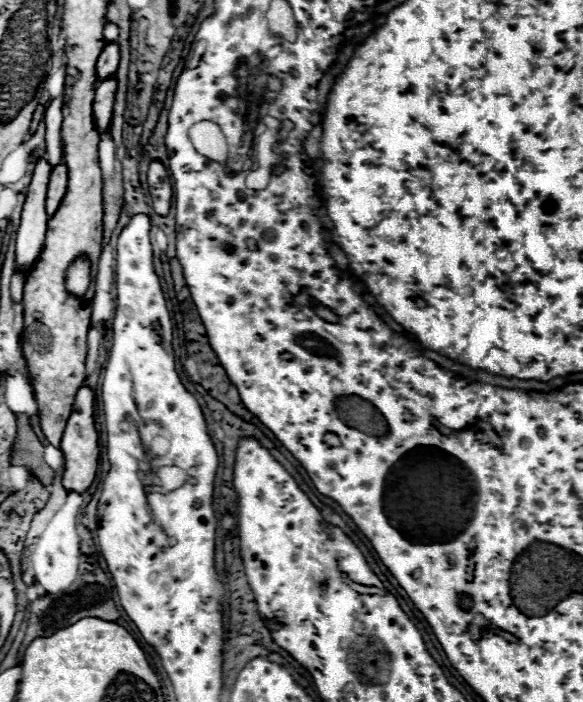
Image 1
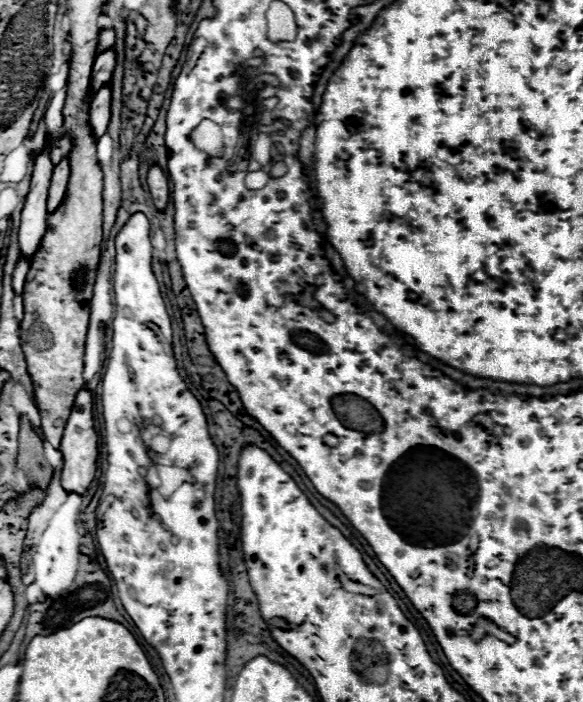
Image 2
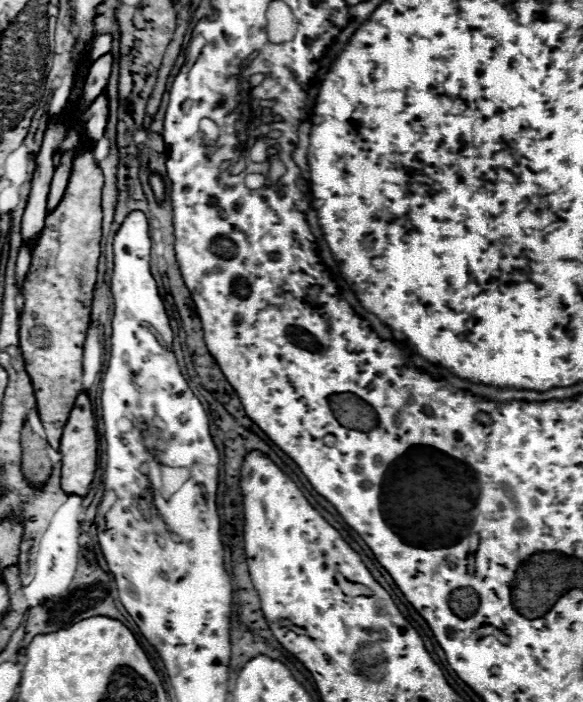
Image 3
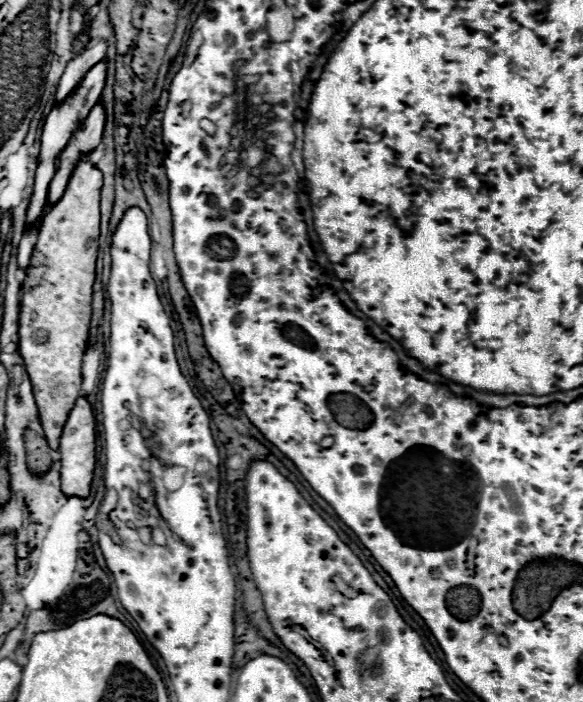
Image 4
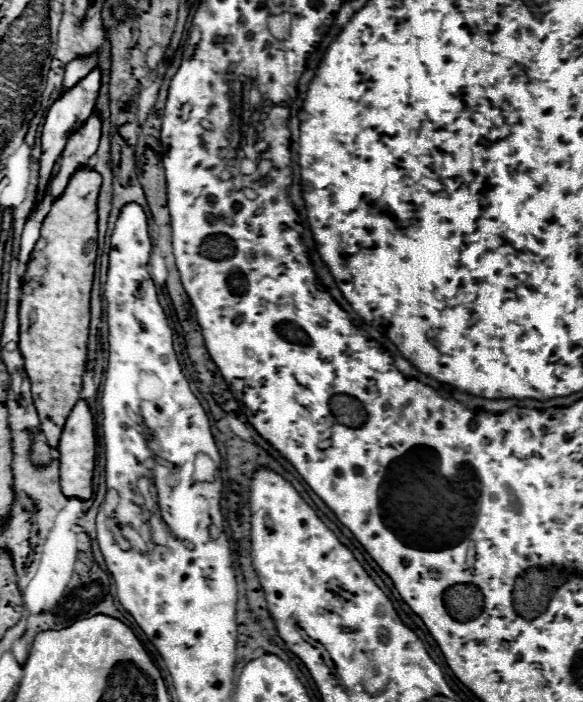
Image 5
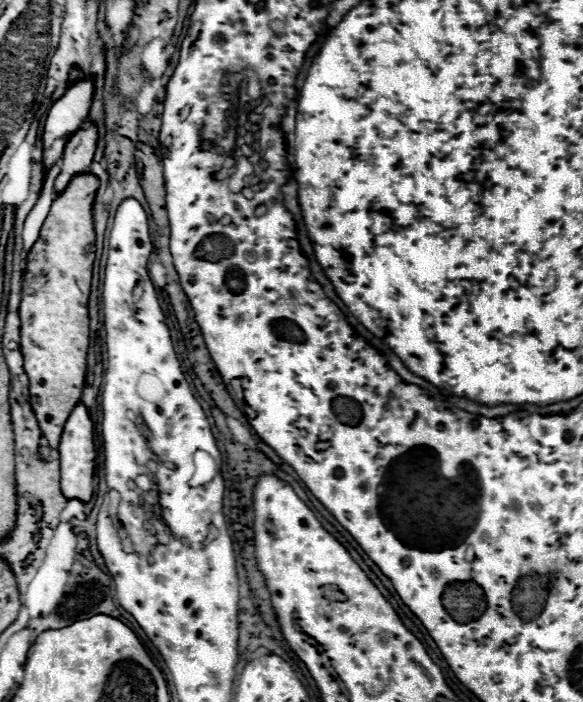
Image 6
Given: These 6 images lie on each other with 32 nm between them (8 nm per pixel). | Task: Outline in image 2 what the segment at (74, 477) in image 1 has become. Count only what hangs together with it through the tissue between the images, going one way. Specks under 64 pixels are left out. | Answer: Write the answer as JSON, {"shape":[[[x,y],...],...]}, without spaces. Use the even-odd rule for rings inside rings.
{"shape":[[[80,390],[74,400],[74,408],[70,412],[70,418],[66,422],[62,442],[60,442],[60,452],[62,452],[62,488],[66,492],[74,494],[84,494],[94,480],[96,474],[96,460],[98,460],[98,434],[94,430],[94,420],[92,420],[92,394],[88,390]]]}

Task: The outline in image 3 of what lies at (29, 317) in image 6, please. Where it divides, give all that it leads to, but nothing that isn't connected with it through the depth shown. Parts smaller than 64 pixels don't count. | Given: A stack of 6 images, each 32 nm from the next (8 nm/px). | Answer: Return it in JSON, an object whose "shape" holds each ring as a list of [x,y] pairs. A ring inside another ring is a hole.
{"shape":[[[92,148],[80,150],[72,166],[64,200],[60,200],[60,204],[52,212],[48,212],[44,220],[44,232],[40,232],[38,236],[38,242],[32,252],[32,264],[22,284],[24,308],[20,314],[20,350],[24,356],[26,372],[34,386],[36,408],[46,432],[46,440],[54,450],[58,450],[60,446],[68,414],[74,408],[76,396],[82,392],[82,354],[90,324],[92,290],[96,282],[96,266],[102,236],[102,184],[102,170],[96,166],[92,158]]]}

